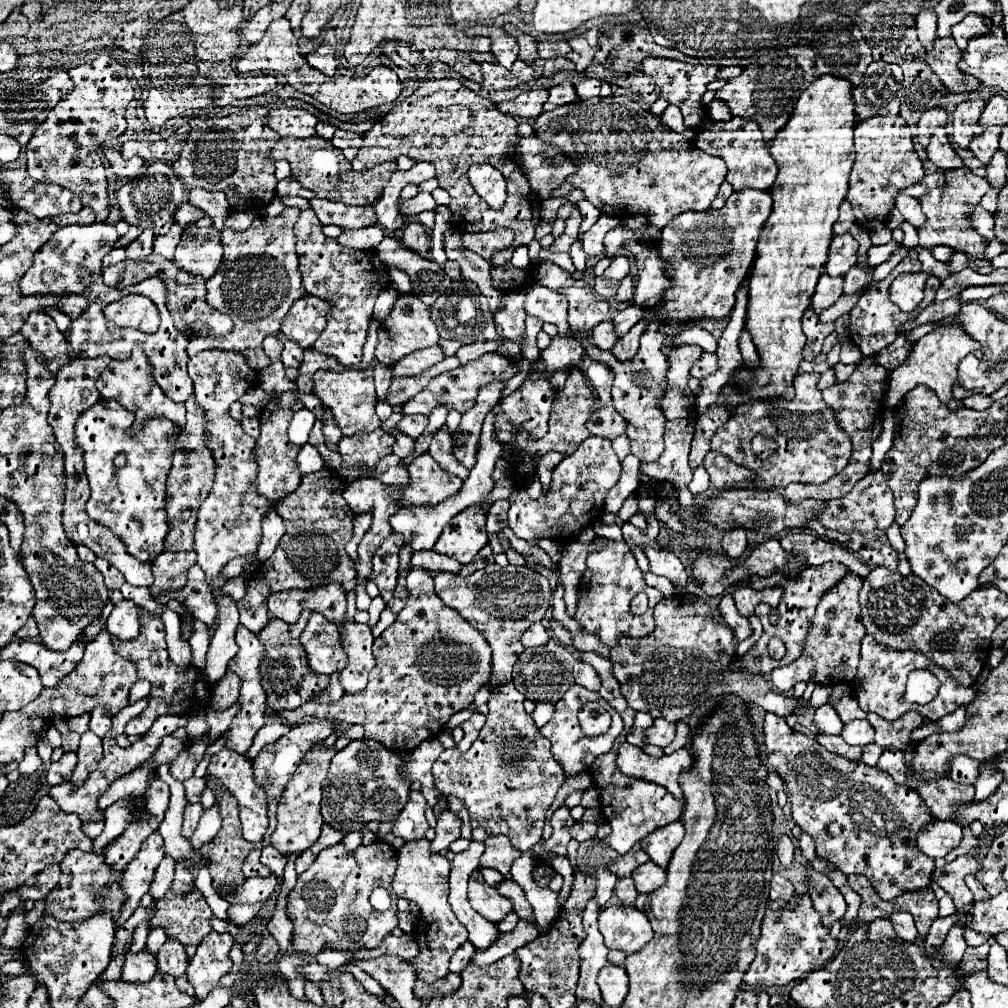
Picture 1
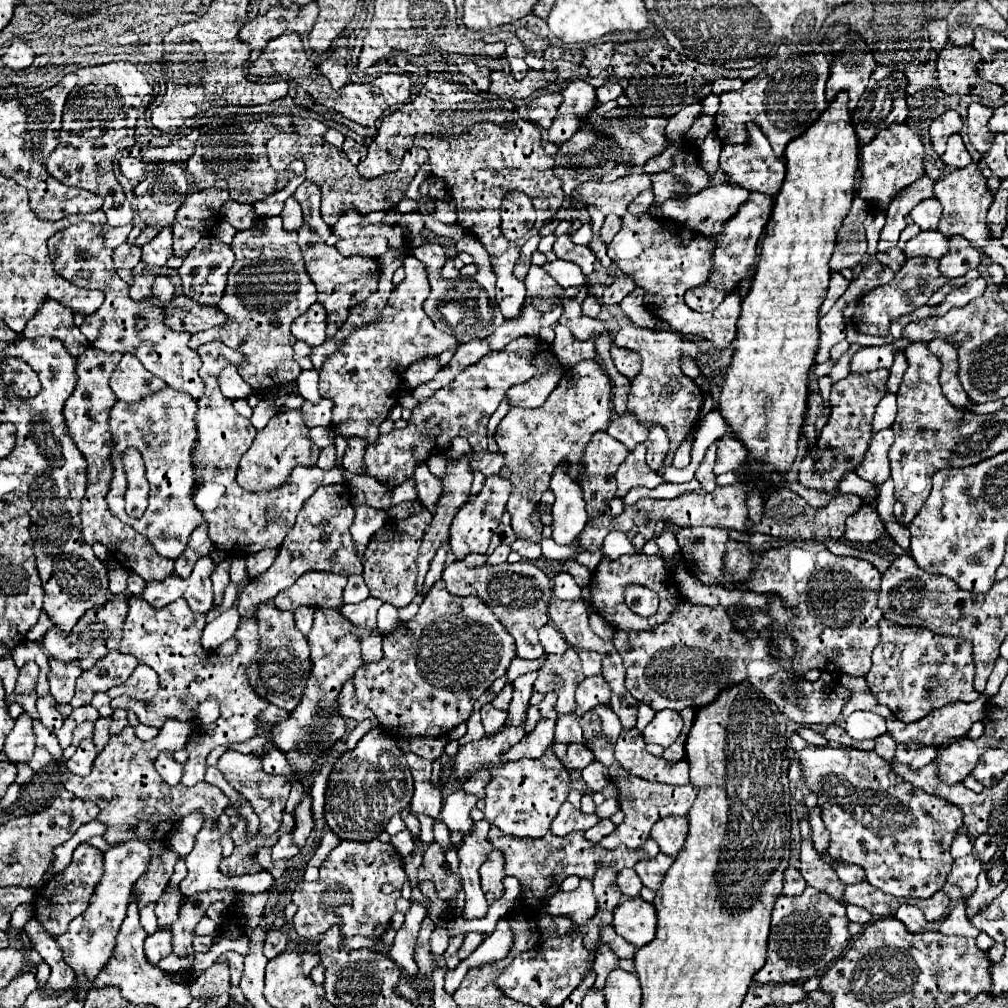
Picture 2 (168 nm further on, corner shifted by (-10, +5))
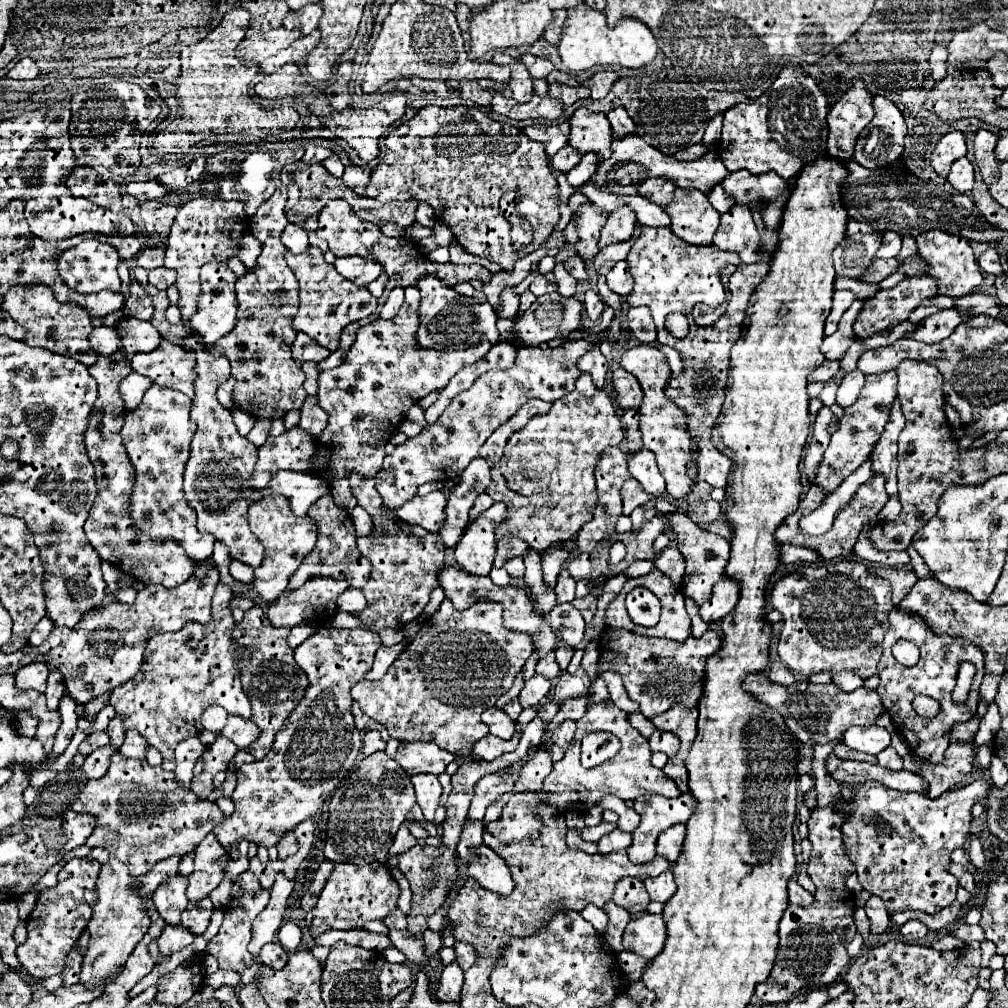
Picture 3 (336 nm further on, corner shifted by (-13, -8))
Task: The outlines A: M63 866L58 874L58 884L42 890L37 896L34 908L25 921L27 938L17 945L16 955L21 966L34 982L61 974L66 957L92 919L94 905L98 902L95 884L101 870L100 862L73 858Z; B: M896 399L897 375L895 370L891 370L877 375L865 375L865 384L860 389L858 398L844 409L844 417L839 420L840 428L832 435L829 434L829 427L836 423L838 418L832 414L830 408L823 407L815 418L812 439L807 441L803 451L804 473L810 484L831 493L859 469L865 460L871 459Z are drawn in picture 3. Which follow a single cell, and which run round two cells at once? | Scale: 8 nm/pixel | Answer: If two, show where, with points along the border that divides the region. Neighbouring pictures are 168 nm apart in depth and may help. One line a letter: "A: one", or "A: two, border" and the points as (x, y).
A: one
B: two, border (831, 435), (824, 450), (822, 460), (816, 468), (815, 476), (810, 482)

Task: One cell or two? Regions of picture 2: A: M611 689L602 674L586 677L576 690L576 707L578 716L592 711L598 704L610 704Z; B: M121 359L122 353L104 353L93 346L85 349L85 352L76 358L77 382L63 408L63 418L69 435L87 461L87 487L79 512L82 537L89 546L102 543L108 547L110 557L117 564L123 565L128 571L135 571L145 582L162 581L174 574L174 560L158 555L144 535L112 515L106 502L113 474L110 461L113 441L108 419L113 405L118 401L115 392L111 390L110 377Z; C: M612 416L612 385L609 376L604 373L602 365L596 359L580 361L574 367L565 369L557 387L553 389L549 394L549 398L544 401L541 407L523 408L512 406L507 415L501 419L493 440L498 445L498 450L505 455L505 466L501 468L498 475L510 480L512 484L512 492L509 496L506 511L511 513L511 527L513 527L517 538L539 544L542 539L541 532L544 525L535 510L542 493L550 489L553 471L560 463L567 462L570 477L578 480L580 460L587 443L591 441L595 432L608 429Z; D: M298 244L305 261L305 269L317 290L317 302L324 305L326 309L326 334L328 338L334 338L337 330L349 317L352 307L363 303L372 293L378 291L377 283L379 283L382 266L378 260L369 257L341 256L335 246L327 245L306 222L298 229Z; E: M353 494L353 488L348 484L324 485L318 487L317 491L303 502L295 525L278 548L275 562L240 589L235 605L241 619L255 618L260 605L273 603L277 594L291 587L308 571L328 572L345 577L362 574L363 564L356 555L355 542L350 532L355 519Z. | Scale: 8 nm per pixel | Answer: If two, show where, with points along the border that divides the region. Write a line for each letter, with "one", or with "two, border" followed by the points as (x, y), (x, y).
A: one
B: one
C: one
D: one
E: one

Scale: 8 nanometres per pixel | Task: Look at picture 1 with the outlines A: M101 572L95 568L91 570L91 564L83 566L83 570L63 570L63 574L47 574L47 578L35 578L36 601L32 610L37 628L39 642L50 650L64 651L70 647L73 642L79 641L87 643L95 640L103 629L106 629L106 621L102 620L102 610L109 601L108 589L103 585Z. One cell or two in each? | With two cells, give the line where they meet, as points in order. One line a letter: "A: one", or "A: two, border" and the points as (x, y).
A: two, border (100, 616), (95, 617), (75, 637), (76, 640)

